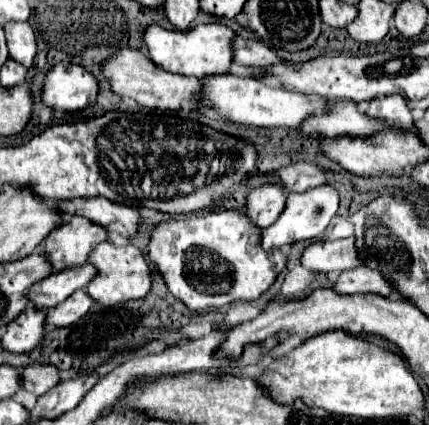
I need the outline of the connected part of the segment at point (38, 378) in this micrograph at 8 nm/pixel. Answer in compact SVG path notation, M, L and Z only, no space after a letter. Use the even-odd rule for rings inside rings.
M33 362L23 370L23 388L29 390L35 396L43 396L43 392L49 392L59 384L59 368L51 364L39 364Z

